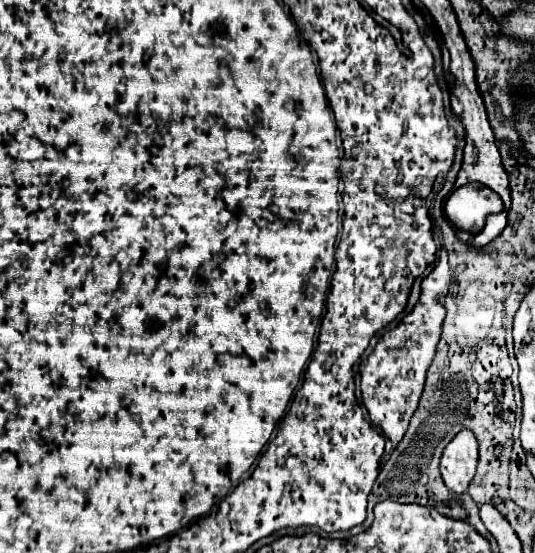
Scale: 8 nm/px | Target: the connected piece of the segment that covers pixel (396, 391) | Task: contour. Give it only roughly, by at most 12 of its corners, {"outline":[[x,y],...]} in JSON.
{"outline":[[446,251],[413,312],[361,370],[362,405],[396,447],[445,318]]}

